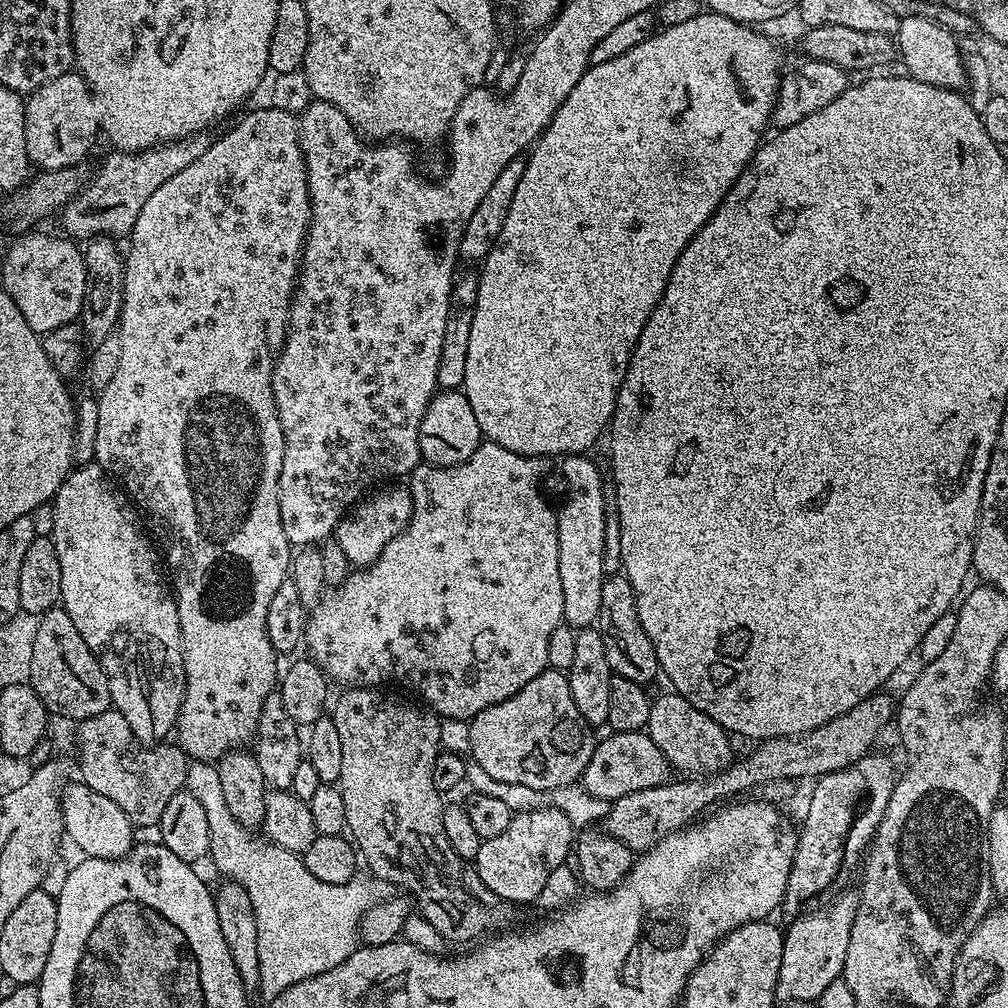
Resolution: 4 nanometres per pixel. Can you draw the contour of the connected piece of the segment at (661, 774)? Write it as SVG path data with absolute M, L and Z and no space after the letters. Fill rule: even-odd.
M647 731L614 732L610 738L597 743L593 756L584 770L582 785L590 795L609 802L622 798L632 791L656 787L669 779L668 759L648 736Z

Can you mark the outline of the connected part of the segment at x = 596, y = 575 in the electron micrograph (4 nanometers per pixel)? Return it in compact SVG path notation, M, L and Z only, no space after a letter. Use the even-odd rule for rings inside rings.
M577 454L563 457L559 461L564 471L564 480L568 483L568 497L564 505L558 508L556 525L558 526L558 574L562 574L562 602L564 603L563 623L569 624L572 630L593 627L599 621L602 606L602 586L604 574L604 543L609 528L606 526L606 502L604 494L606 485L600 477L600 468L591 460L591 455Z

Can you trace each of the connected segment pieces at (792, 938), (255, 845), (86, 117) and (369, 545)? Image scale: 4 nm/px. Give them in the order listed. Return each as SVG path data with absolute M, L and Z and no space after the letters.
M845 890L831 904L805 912L789 923L792 925L784 932L782 966L778 966L777 1001L819 1001L822 990L826 990L830 982L841 979L846 950L850 946L850 930L854 926L859 905L859 895L855 891Z
M189 763L184 788L190 794L194 794L194 798L198 798L198 802L202 802L202 807L206 810L206 822L210 825L210 830L212 831L212 837L210 838L210 860L213 860L213 862L216 863L217 870L224 875L224 878L242 885L246 890L246 894L250 894L250 902L254 906L254 918L258 922L258 962L260 963L259 995L264 995L263 999L265 1001L273 1000L275 996L282 994L282 990L294 986L294 982L302 982L306 978L314 978L318 974L322 974L326 970L334 970L334 966L346 962L346 958L350 958L350 954L355 952L358 947L360 919L363 918L364 912L374 904L371 886L368 885L366 881L360 880L361 878L353 878L346 881L344 884L318 882L318 878L314 878L314 874L310 874L310 870L306 870L303 859L301 859L297 853L291 852L290 850L282 850L277 844L273 844L267 839L261 838L259 835L256 837L256 834L253 834L249 829L243 828L243 826L234 818L234 814L230 814L230 810L226 808L226 798L222 794L222 782L218 778L218 770L216 769L215 763Z
M76 70L37 88L27 97L24 113L28 158L40 170L58 170L81 163L92 148L96 132L98 136L98 105L84 77Z
M388 482L377 487L355 507L345 512L344 517L336 523L334 538L346 553L349 565L373 564L382 554L382 550L386 550L386 542L390 542L390 538L397 536L408 525L408 519L412 517L412 490L411 487L404 485L403 488L400 484L403 483Z

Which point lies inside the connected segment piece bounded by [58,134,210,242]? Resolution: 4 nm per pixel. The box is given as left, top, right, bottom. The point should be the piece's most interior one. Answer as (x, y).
(109, 204)

